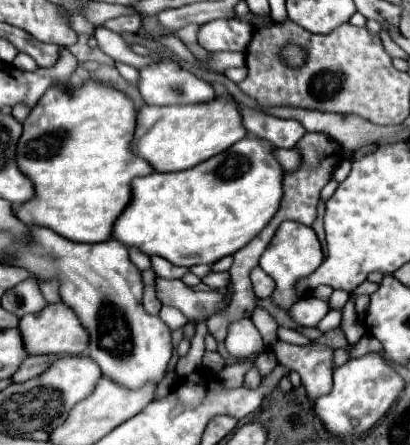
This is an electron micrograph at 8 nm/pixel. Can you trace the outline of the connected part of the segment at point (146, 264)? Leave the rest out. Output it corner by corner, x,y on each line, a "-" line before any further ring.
129,247
129,259
133,261
133,265
135,265
139,271
151,269
149,257
147,257
147,255
141,255
141,251
133,251
133,247

